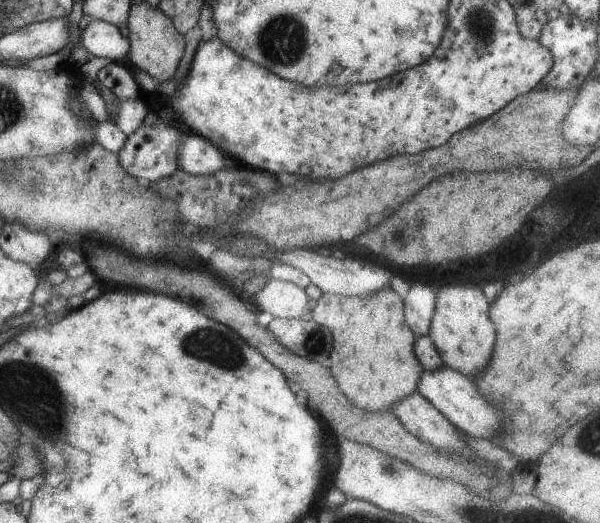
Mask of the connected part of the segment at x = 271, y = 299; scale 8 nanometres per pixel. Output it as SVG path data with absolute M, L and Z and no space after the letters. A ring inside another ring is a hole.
M270 278L263 290L253 296L258 312L267 312L274 317L299 319L307 310L309 298L296 284Z

